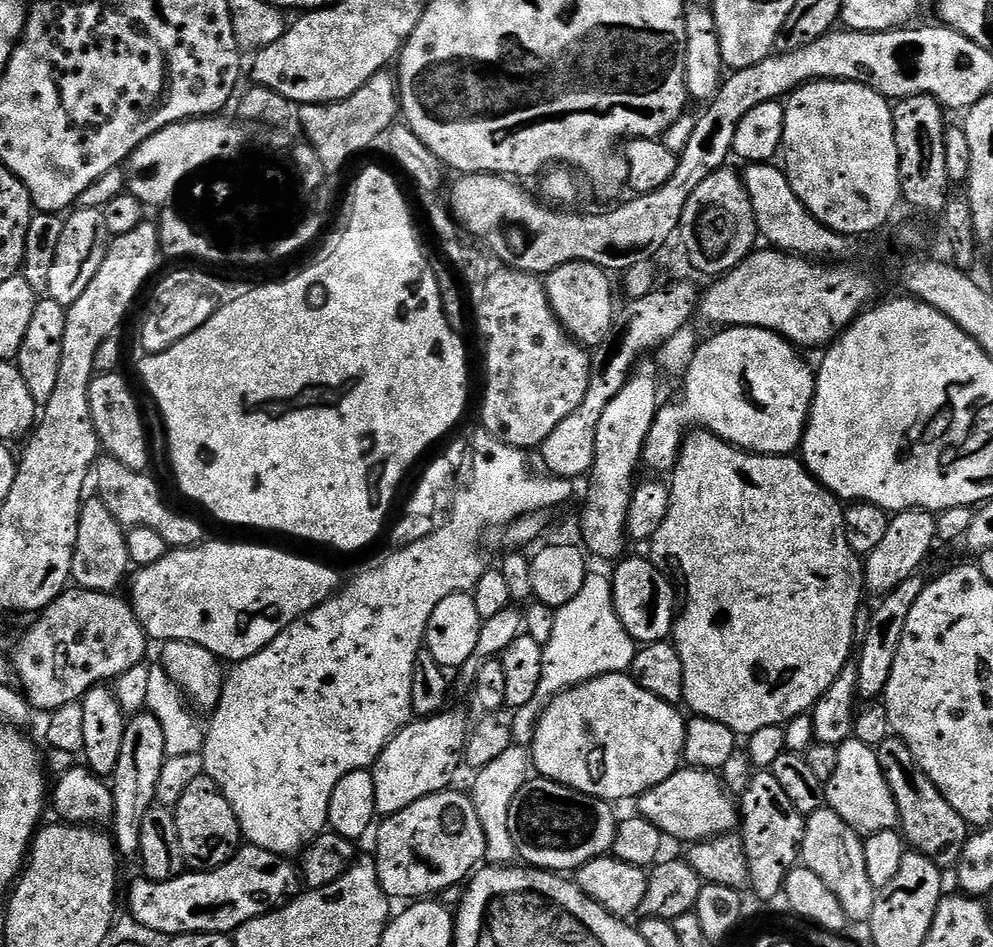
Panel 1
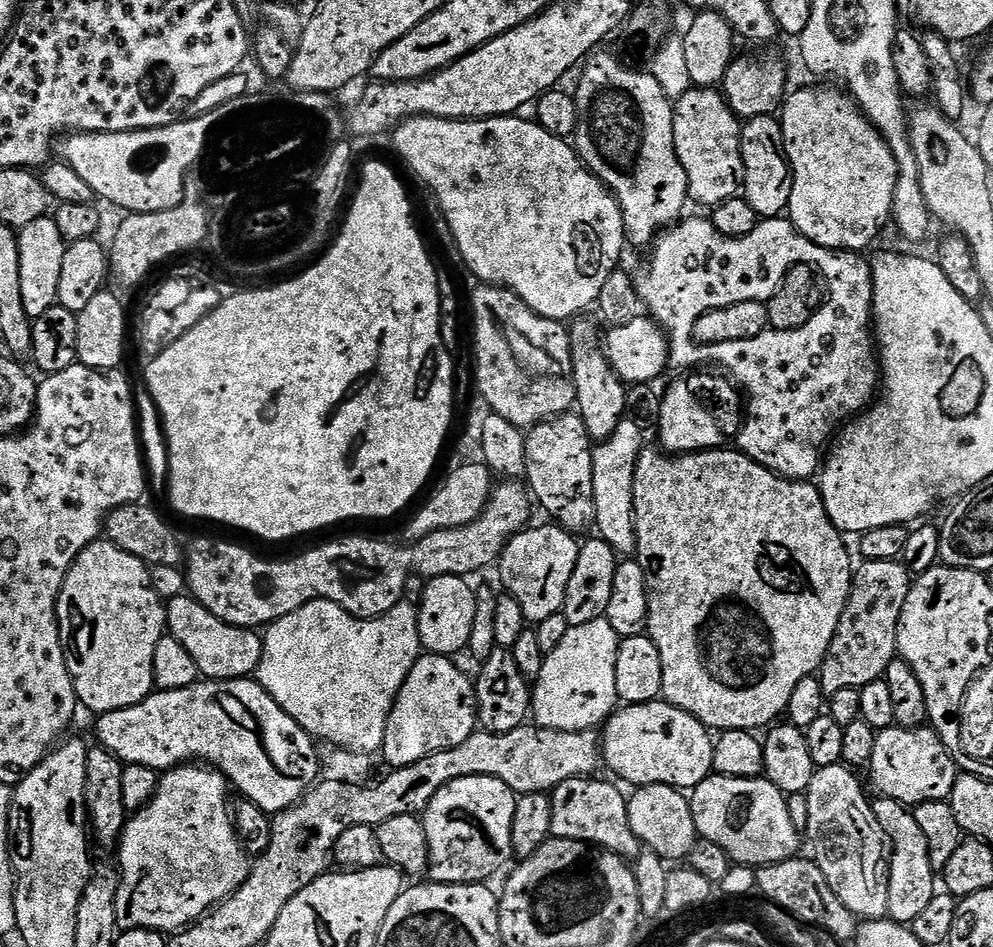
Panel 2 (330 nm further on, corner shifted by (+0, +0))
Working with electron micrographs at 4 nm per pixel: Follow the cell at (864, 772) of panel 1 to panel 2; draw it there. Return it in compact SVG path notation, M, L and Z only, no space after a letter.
M889 726L879 729L866 771L881 797L896 800L905 806L915 806L926 800L948 800L952 782L958 775L948 747L930 726Z

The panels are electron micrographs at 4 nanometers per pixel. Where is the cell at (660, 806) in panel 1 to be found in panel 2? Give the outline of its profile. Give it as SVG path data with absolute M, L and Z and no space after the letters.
M709 774L695 785L690 792L690 811L692 813L692 826L695 835L701 840L715 842L726 850L729 861L740 866L759 866L773 864L782 860L793 859L802 844L802 836L796 833L796 824L788 810L789 800L785 793L774 786L774 782L764 779L763 775L747 776L721 776Z

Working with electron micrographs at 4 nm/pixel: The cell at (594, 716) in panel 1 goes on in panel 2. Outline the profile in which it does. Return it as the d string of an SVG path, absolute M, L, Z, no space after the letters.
M663 698L647 700L641 704L625 703L607 717L602 732L602 760L616 776L629 780L632 786L665 784L681 790L691 789L710 772L710 732L689 712L669 704Z

